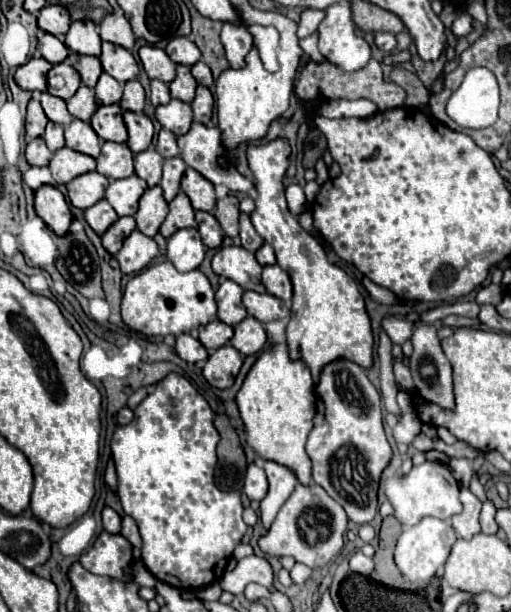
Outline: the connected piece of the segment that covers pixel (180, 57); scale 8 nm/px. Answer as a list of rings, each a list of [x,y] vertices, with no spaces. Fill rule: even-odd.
[[[174,38],[166,46],[166,54],[172,58],[172,62],[184,66],[194,66],[194,62],[198,62],[202,56],[198,46],[190,38]]]

